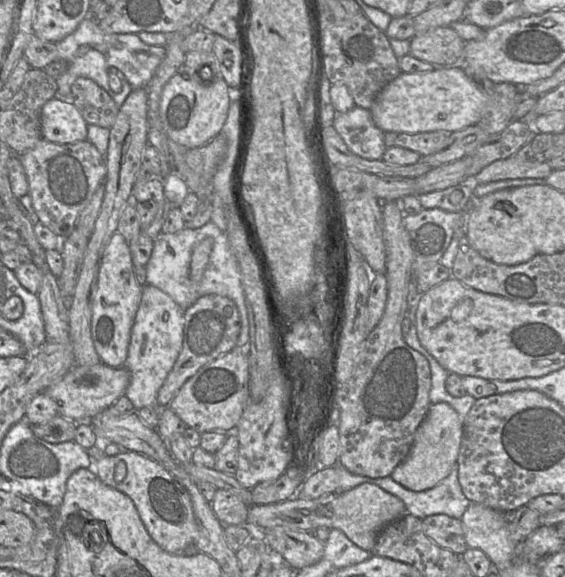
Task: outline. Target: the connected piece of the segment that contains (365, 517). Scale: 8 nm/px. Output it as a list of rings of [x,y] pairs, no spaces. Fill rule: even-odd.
[[[363,483],[349,491],[335,492],[317,499],[308,500],[294,496],[284,502],[249,506],[246,526],[250,527],[252,529],[252,533],[255,535],[260,535],[260,532],[263,530],[277,526],[287,527],[294,531],[307,532],[315,531],[319,527],[339,529],[343,531],[349,540],[351,540],[355,545],[371,553],[382,529],[387,524],[403,516],[405,513],[407,512],[401,499],[384,491],[377,485]]]

